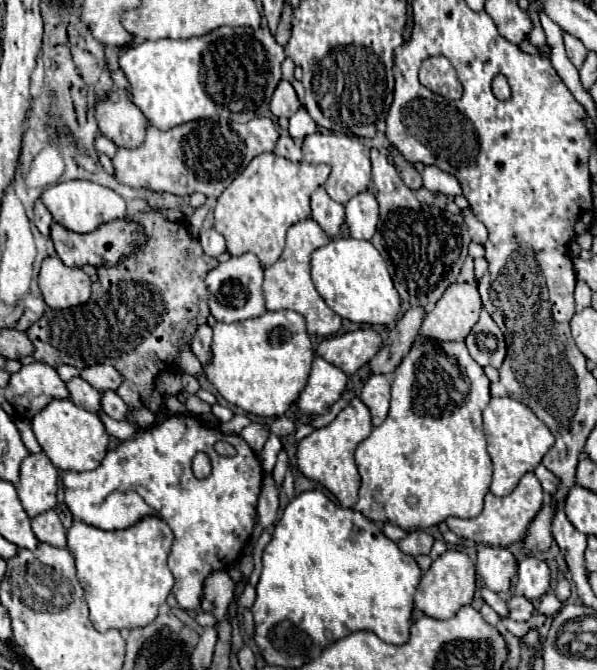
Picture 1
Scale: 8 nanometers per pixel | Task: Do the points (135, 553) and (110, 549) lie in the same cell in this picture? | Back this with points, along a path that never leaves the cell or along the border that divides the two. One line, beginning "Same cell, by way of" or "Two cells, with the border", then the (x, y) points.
Same cell, by way of (123, 550)

